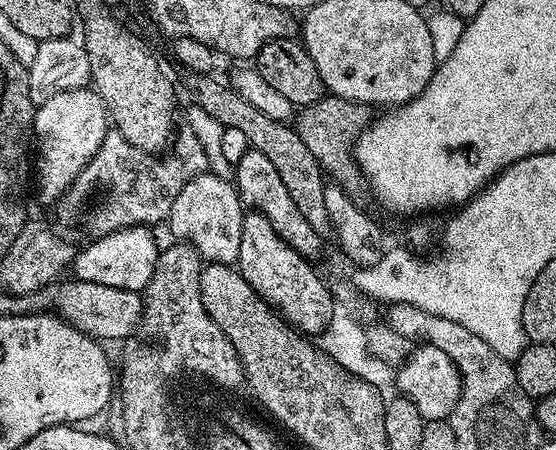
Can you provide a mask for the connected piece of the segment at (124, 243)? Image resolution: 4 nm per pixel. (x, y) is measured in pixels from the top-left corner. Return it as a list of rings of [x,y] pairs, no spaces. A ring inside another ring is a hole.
[[[149,227],[121,228],[107,236],[100,236],[89,241],[90,245],[79,256],[72,260],[73,275],[80,280],[96,282],[104,286],[127,288],[141,293],[148,286],[152,278],[152,270],[156,266],[156,258],[160,245],[154,241]]]

